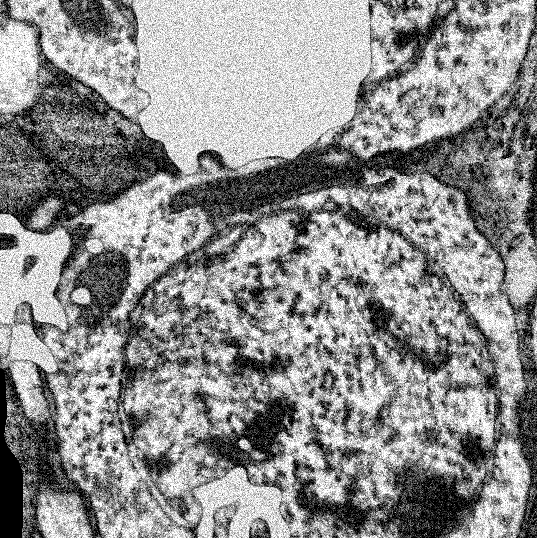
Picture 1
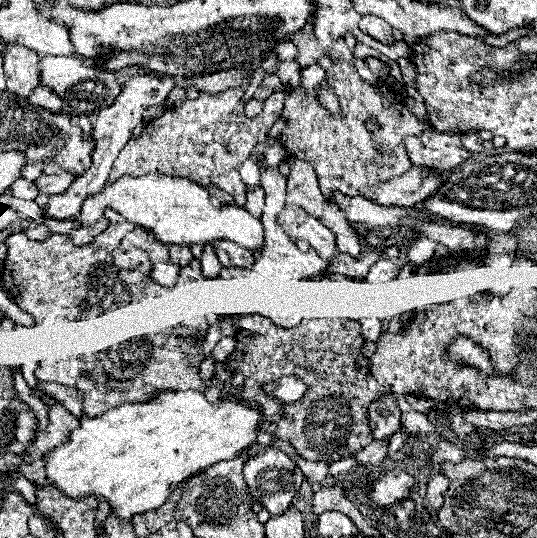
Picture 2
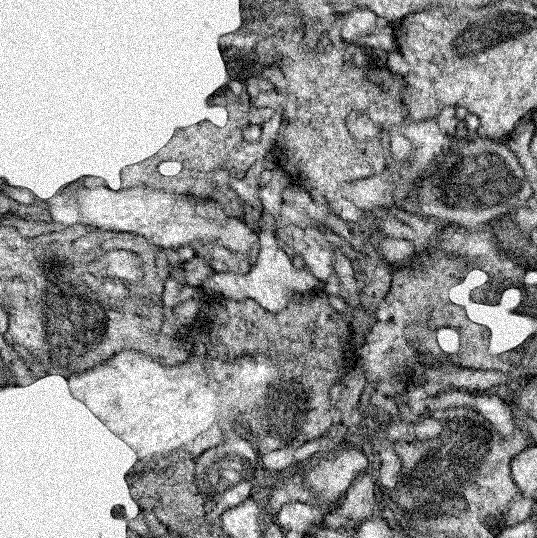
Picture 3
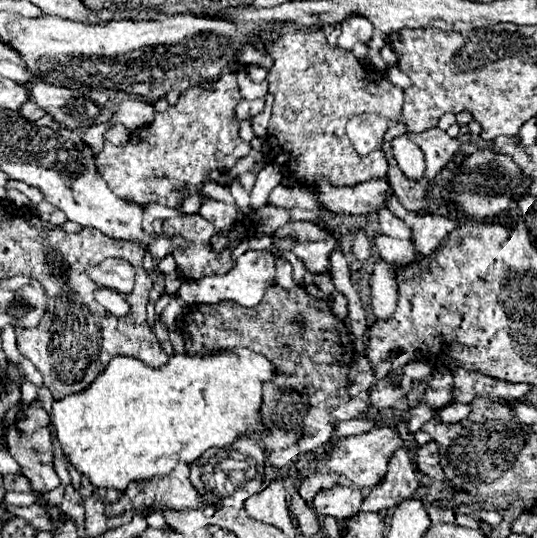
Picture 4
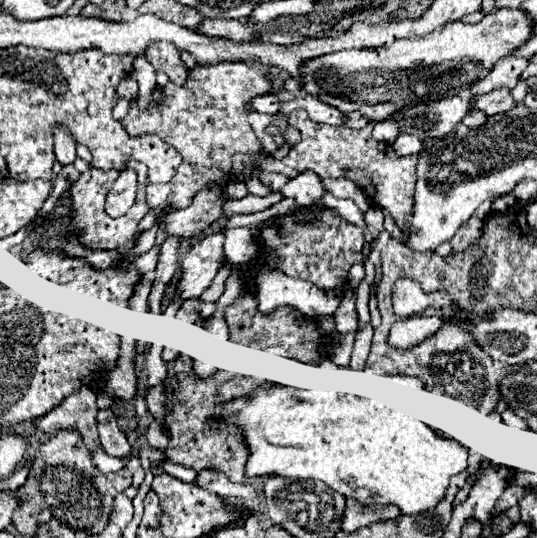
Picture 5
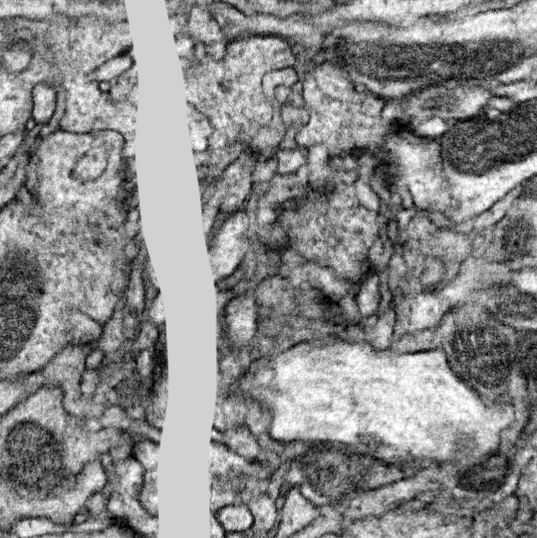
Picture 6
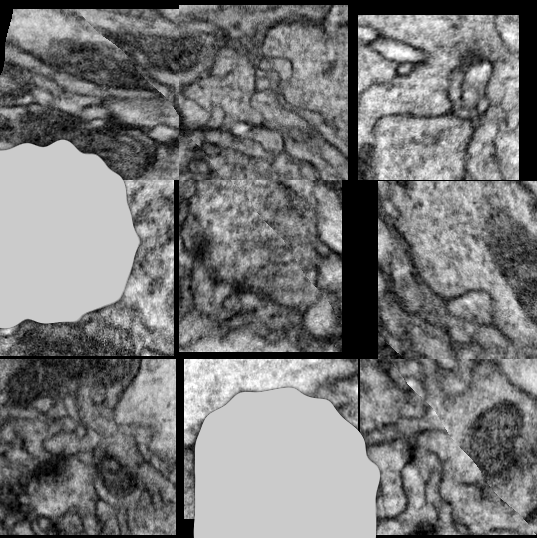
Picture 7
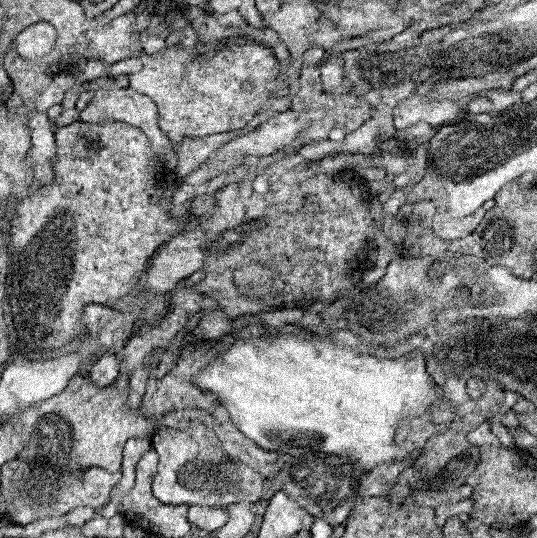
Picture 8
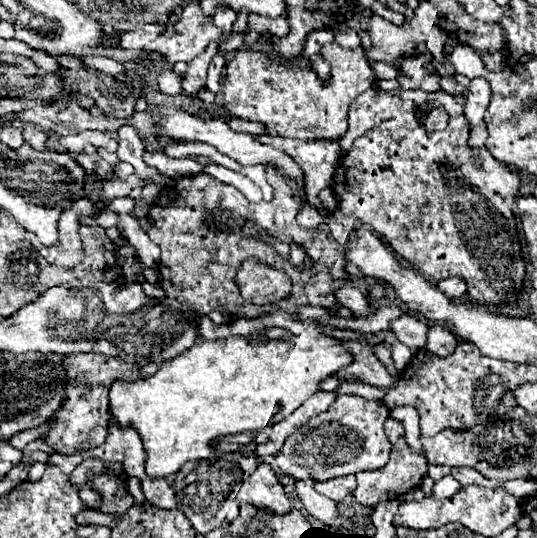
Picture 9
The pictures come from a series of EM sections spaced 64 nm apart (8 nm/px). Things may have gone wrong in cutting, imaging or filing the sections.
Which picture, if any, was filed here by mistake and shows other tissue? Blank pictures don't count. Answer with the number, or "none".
1

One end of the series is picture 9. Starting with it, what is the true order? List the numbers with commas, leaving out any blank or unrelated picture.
9, 8, 7, 6, 5, 4, 3, 2

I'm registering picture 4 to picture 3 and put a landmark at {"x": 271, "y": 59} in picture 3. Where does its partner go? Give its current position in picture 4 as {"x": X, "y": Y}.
{"x": 262, "y": 46}

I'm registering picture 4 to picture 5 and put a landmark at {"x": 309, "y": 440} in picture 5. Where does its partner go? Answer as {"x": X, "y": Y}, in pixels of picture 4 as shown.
{"x": 210, "y": 408}

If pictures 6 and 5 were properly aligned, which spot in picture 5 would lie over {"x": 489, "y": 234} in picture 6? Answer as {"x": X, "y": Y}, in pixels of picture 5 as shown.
{"x": 457, "y": 265}

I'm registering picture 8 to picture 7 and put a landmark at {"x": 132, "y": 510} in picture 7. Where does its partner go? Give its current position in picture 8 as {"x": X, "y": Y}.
{"x": 426, "y": 514}

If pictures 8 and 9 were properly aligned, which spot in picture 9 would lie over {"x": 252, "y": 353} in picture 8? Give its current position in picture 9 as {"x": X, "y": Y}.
{"x": 274, "y": 364}

